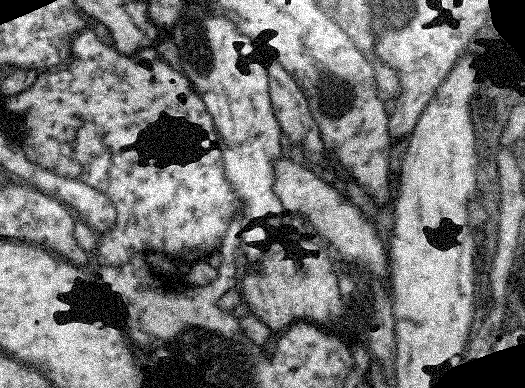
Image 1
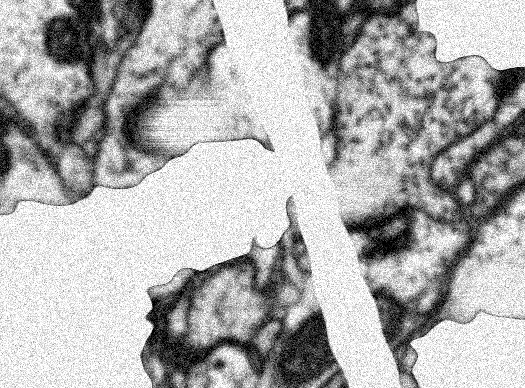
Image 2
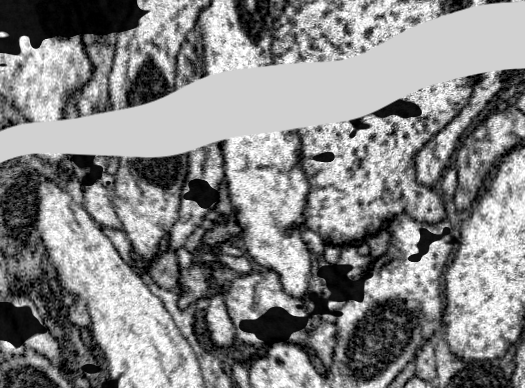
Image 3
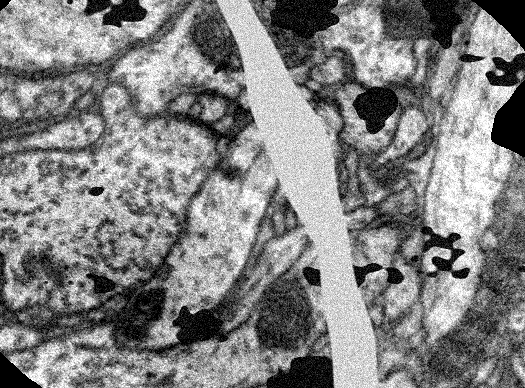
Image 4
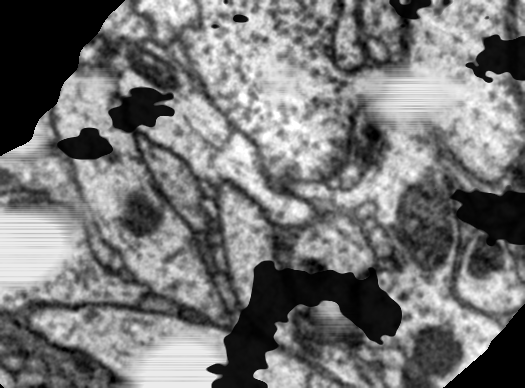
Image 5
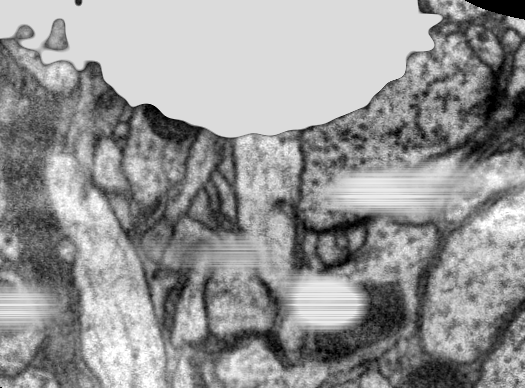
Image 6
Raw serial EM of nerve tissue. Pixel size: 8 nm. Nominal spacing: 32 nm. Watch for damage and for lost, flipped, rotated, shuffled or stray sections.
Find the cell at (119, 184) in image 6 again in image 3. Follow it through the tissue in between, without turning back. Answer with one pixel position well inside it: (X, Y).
(98, 200)

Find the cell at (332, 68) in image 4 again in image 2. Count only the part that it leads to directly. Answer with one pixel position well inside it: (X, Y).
(266, 337)

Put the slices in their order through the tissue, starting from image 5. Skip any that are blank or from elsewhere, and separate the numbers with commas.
5, 1, 2, 3, 4, 6

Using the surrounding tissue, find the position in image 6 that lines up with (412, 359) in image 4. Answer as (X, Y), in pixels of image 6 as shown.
(65, 112)

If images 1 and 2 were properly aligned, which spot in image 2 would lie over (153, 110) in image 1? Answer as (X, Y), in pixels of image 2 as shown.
(383, 81)

